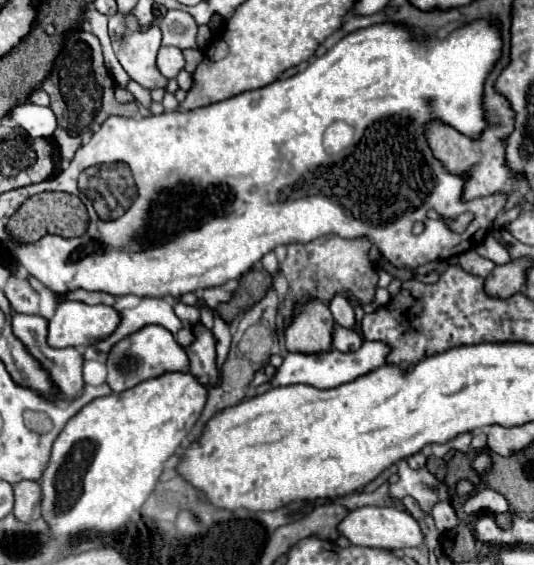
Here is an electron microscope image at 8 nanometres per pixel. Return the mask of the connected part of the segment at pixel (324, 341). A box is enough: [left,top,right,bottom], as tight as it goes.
[285,300,333,354]

